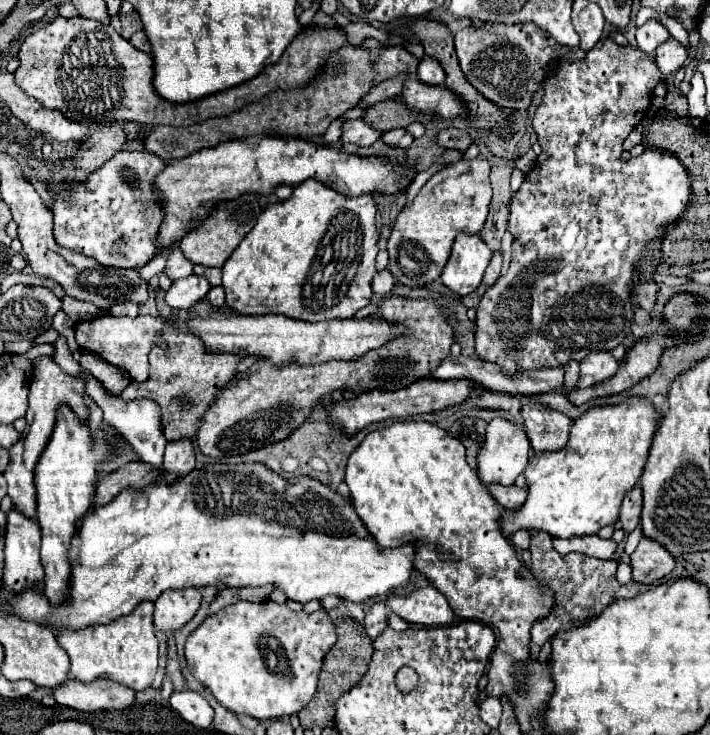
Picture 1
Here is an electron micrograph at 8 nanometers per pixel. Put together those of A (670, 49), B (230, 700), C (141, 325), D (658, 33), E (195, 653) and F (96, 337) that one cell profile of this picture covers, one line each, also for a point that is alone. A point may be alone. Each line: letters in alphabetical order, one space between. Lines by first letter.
A
B E
C F
D

